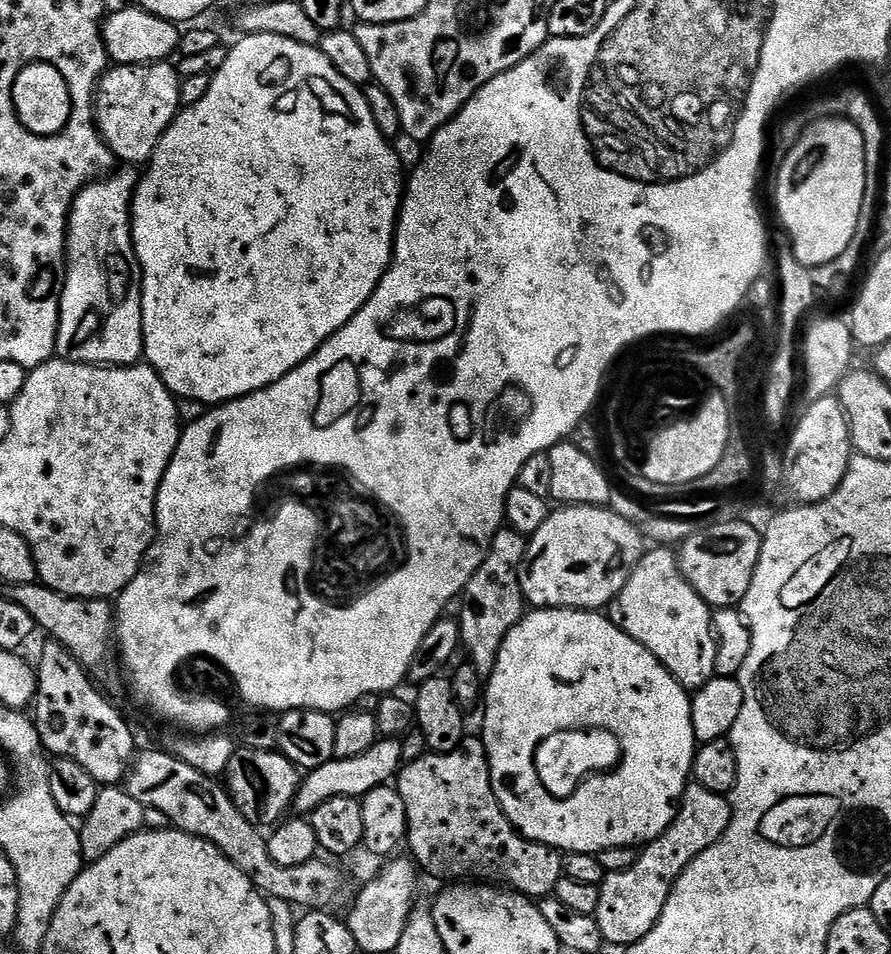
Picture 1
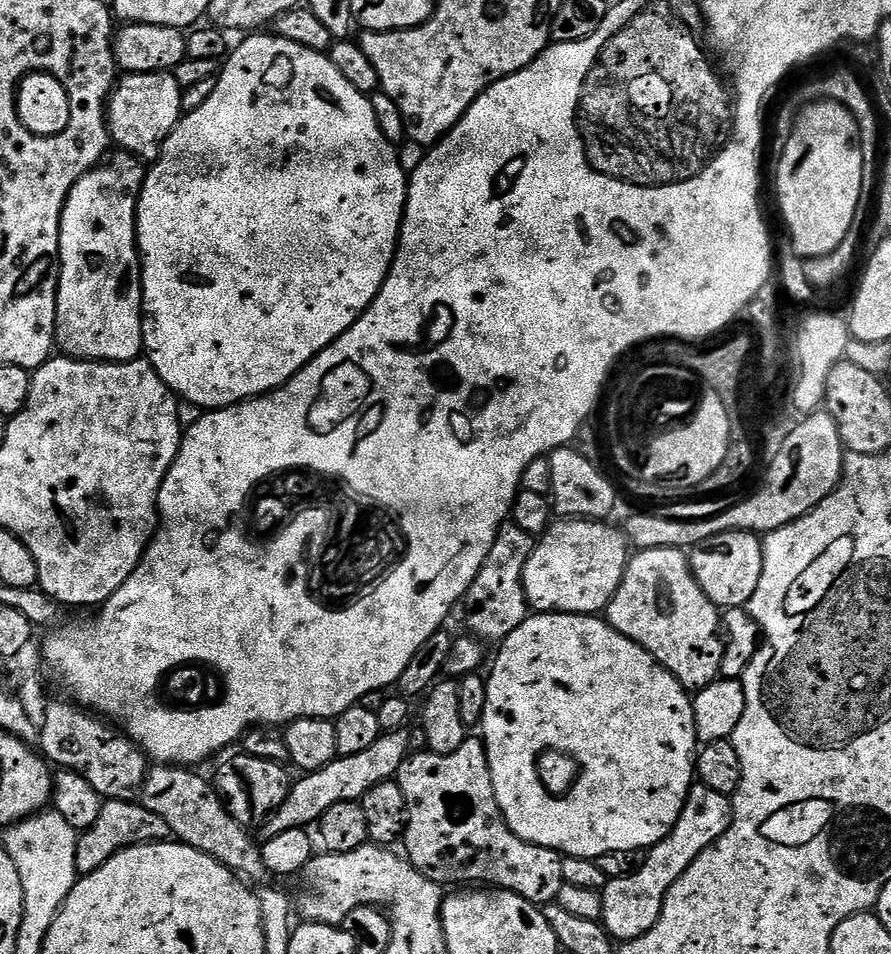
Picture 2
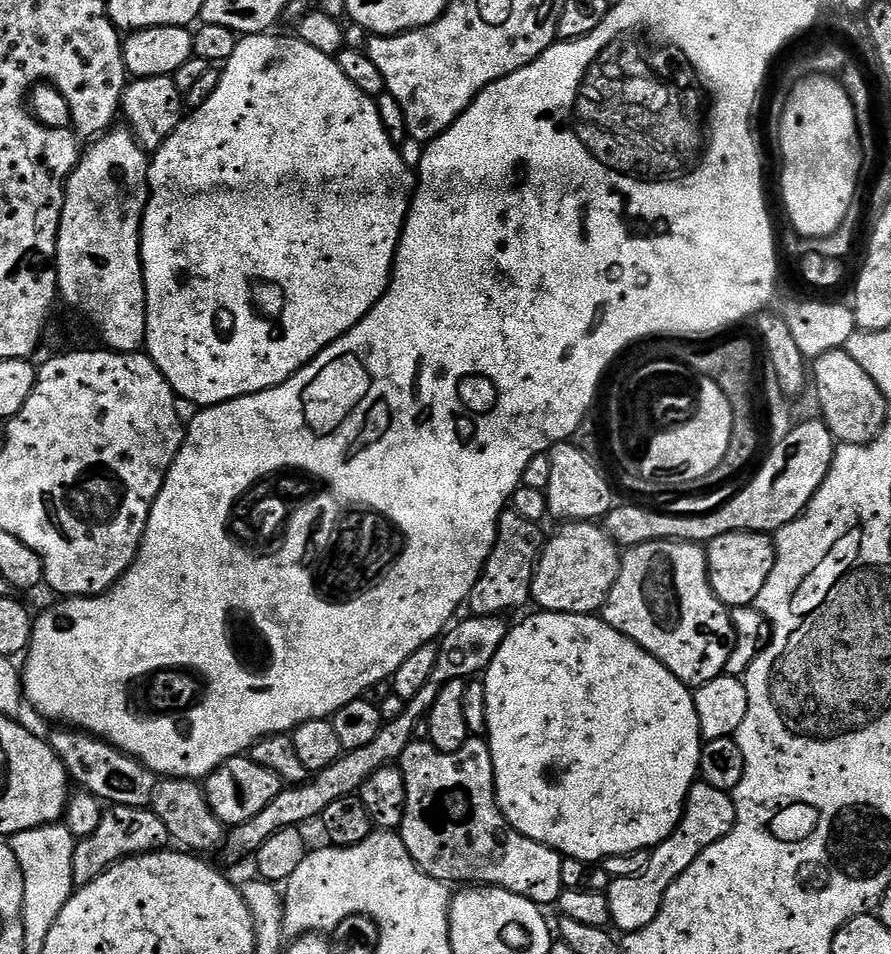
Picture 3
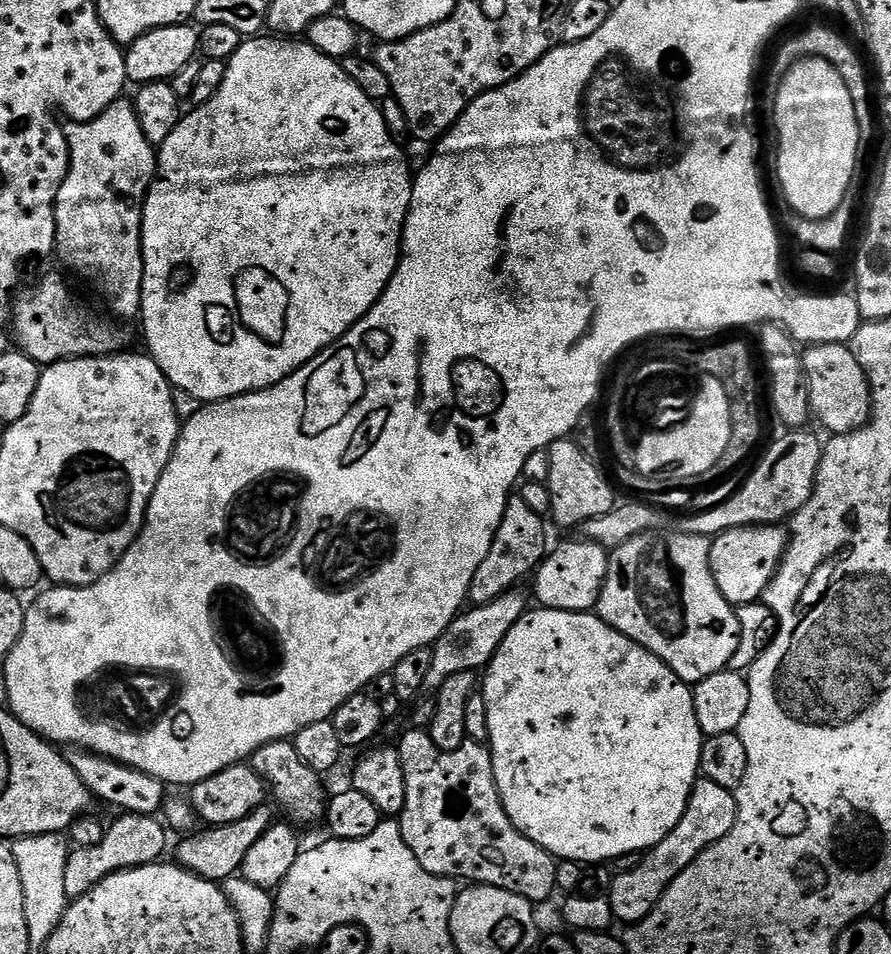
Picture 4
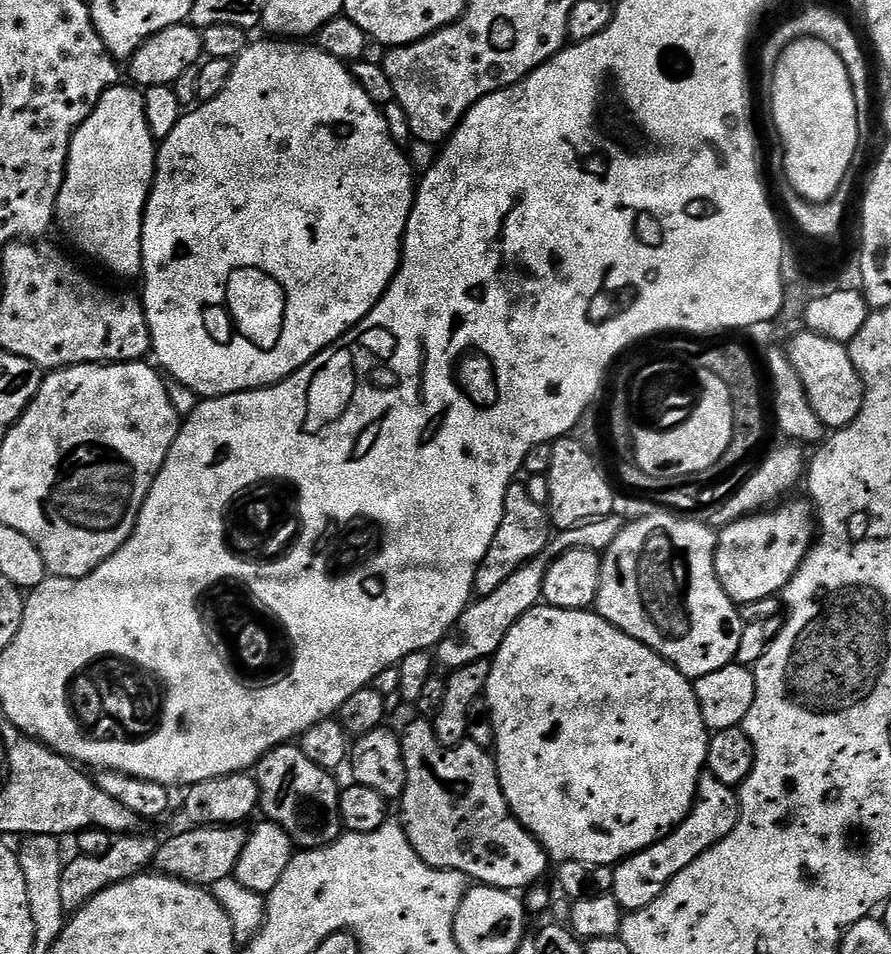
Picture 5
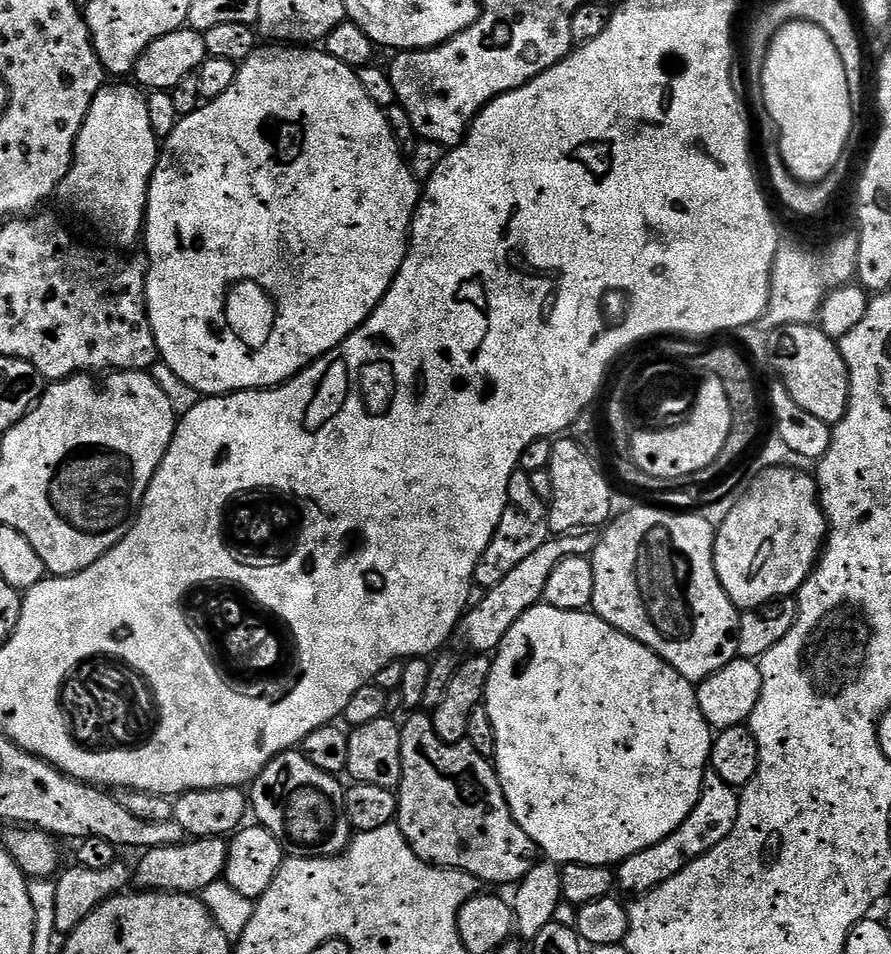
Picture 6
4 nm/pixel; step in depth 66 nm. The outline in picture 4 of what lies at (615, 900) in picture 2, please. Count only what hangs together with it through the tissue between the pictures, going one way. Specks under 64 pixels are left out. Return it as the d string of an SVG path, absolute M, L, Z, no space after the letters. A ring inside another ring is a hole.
M697 779L686 810L675 830L666 838L662 838L658 846L648 849L641 859L645 860L633 872L620 872L612 876L612 884L606 890L606 895L613 917L619 923L621 920L624 926L637 924L639 920L648 917L659 902L660 895L670 886L670 882L674 882L674 878L678 878L678 874L682 874L682 870L693 864L707 848L714 846L714 842L726 838L726 834L734 830L737 814L738 806L733 789L718 786L718 782Z

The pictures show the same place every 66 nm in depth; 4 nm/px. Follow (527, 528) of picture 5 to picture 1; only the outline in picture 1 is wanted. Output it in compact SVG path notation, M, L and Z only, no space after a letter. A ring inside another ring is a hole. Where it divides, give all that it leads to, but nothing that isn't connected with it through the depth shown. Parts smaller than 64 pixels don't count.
M501 526L490 542L490 550L482 566L474 570L470 582L459 597L460 642L463 651L468 651L467 663L478 670L481 678L487 678L492 673L506 634L510 634L510 630L514 630L516 623L526 615L526 601L520 585L520 563L527 549L528 540L525 536L513 528Z

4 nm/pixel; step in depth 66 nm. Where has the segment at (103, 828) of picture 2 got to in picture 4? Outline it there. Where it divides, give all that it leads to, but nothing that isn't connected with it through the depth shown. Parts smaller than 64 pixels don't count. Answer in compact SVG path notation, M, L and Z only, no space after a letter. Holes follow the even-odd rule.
M126 812L117 817L113 824L109 823L105 827L104 837L102 842L98 842L98 846L73 847L69 851L65 879L69 901L77 900L87 892L92 892L94 886L110 878L110 874L118 874L122 870L157 863L163 857L160 855L167 850L170 832L156 816Z

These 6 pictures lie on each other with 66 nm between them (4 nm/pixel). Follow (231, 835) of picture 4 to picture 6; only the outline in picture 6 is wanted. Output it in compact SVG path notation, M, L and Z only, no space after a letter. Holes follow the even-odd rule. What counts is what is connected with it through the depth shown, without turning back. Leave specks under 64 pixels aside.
M211 836L201 840L188 838L182 844L148 848L144 854L145 856L137 864L134 864L134 884L137 889L145 892L180 892L183 896L191 896L206 890L206 886L210 886L210 882L223 877L228 857L228 840L219 836Z

